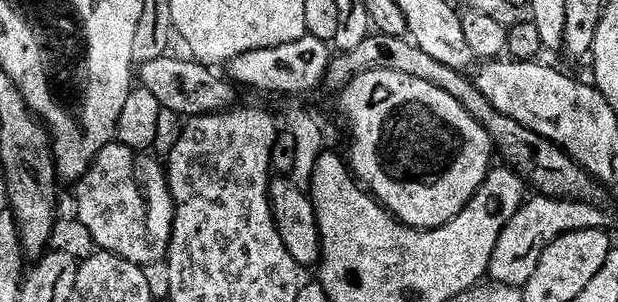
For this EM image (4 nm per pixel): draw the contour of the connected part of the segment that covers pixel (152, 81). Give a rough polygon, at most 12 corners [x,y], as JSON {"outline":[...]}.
{"outline":[[201,62],[138,67],[138,85],[190,120],[236,105],[236,87]]}

